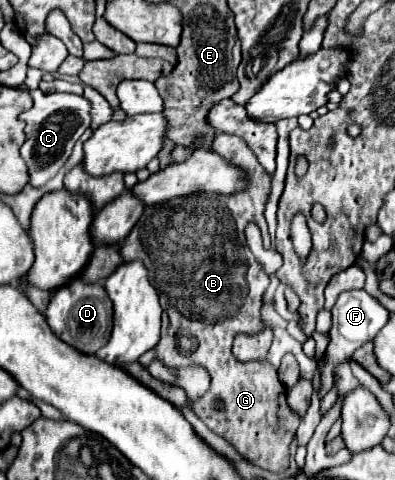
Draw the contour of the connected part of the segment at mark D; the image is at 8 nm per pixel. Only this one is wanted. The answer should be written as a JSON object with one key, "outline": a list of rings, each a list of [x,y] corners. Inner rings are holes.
{"outline":[[[81,278],[71,280],[51,298],[51,304],[47,308],[47,324],[63,342],[75,346],[85,354],[95,354],[103,344],[107,344],[113,328],[113,304],[107,296],[105,286],[101,282],[91,284]]]}

